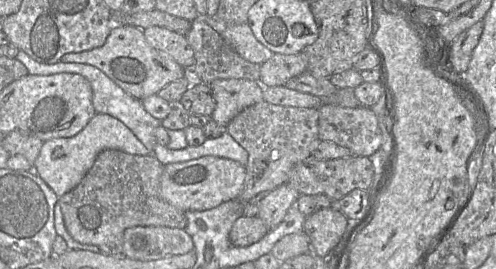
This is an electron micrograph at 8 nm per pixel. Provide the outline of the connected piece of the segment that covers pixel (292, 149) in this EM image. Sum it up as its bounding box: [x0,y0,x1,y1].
[227,100,319,204]

